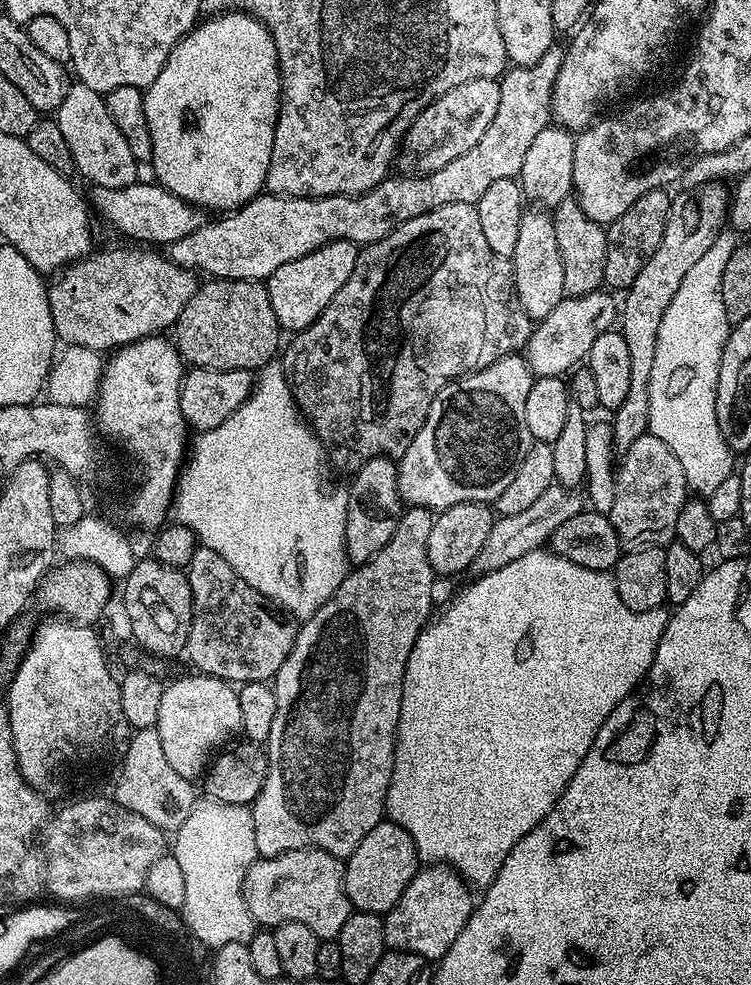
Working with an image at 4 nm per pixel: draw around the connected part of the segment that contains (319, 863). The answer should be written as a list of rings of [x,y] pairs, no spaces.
[[[321,848],[290,850],[257,859],[244,876],[242,904],[250,910],[257,925],[302,922],[321,940],[335,940],[342,926],[346,926],[346,918],[350,918],[354,911],[350,898],[344,893],[341,861]]]

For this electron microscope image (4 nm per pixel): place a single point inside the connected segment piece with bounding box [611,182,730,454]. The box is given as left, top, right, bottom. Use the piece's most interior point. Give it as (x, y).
(692, 226)

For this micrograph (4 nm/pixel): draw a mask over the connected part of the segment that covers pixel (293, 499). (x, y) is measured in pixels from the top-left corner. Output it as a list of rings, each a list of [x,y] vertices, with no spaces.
[[[280,362],[265,364],[259,369],[258,379],[255,381],[248,400],[230,418],[222,422],[222,426],[214,426],[214,430],[199,433],[190,448],[190,459],[183,465],[178,481],[178,491],[174,497],[174,516],[179,523],[194,530],[201,545],[208,541],[212,534],[232,532],[238,540],[248,544],[256,556],[264,558],[266,562],[252,564],[246,556],[232,554],[226,558],[230,566],[238,574],[238,578],[245,580],[254,590],[264,595],[264,599],[278,606],[278,598],[284,596],[282,584],[282,556],[296,554],[296,550],[306,542],[306,534],[314,532],[314,524],[334,526],[334,536],[342,534],[340,514],[320,512],[318,508],[348,508],[348,488],[335,488],[324,478],[326,469],[326,453],[320,446],[320,440],[308,427],[307,420],[296,407],[296,399],[284,377],[284,365]]]

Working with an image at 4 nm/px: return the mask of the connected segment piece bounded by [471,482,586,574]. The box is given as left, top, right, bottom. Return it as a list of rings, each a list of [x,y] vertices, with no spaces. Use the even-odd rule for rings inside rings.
[[[553,482],[527,510],[509,516],[497,515],[493,519],[490,535],[482,545],[482,550],[478,550],[478,558],[474,558],[471,571],[476,574],[493,572],[507,566],[509,562],[522,558],[522,554],[543,549],[551,541],[554,530],[558,530],[562,522],[574,518],[574,514],[578,514],[585,504],[585,497],[577,489],[564,488],[563,485]]]

